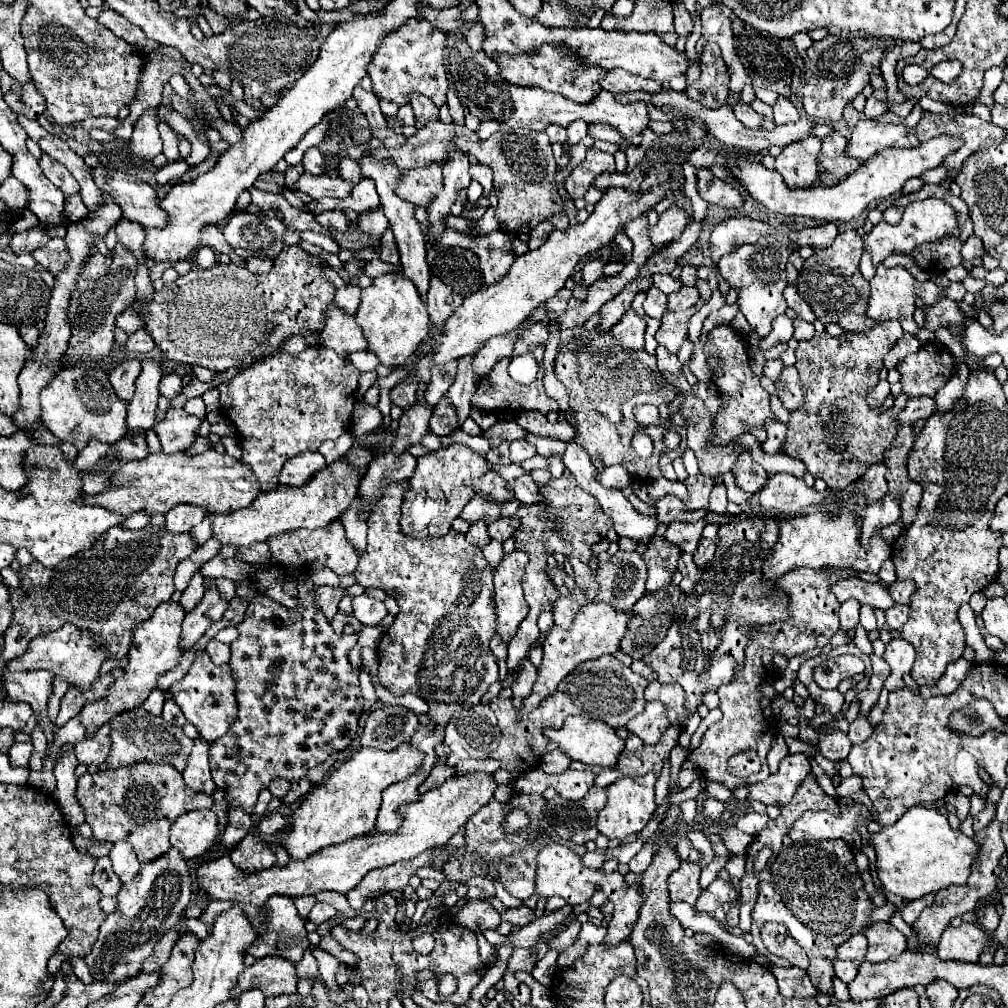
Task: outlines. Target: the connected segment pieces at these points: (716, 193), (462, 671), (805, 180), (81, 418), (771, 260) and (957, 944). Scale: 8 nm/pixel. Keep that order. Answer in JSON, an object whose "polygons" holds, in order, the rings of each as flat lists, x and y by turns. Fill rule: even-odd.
{"polygons":[[[696,169,696,177,698,177,698,195,704,201,728,209,738,209,744,205,742,195,732,185,718,179,710,169]],[[400,481,384,489,384,497,376,503,368,517,368,547,366,553,360,553,358,567,354,571,354,577,360,585,364,587,382,587,386,593,398,591,398,605,400,613,396,615,394,623,390,629,382,635,382,641,378,643,378,657,380,657,380,667,378,667,378,677,380,683,394,695,404,695,404,693,414,693,422,697,428,703,428,717,432,719,436,729,426,729,420,725,420,729,412,735,410,743,424,753,424,763,418,767,418,771,396,783,390,785,384,793,384,801,378,813,376,829,378,831,396,831,402,823,402,817,396,813,398,805,416,801,418,799,418,785,424,783,428,777,428,769,434,761,434,747,444,741,444,727,448,719,452,717,454,711,462,707,472,707,480,703,482,695,488,691,488,687,498,679,498,665,496,657,492,655,488,641,496,633,496,607,494,607,494,585,492,585,492,575,494,571,488,567,488,561,482,555,482,549,476,545,470,545,464,537,464,533,448,531,444,537,438,539,410,539,402,535,398,519,400,519,400,505,404,491,408,487,408,481]],[[808,137,796,143,790,143,776,157,776,171,782,175,784,183,790,189,806,189,818,177,818,157,820,139]],[[62,367,40,393,42,423,60,441,70,441,78,451,86,447,90,439,102,443,116,443,126,435,126,409,128,405,116,397,108,375,102,369]],[[766,235,764,239,758,239,756,245,742,245,718,261,718,273,738,293,738,307,742,309,750,327,760,337,766,337,772,331,772,321,788,309,782,291,788,285,786,263,790,253,792,251,788,251,788,247,782,241,778,241,772,235]],[[962,923,960,927,948,925,938,941,936,955,940,959,976,963,988,941,990,935,976,923]]]}

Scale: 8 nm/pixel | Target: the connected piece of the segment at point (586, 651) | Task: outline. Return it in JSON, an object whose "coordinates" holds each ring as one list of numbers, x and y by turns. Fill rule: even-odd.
{"coordinates":[[588,603,584,605,578,613,576,619,572,621,572,627,568,631,560,629,560,627,552,627,544,639,544,659,538,665,538,679,534,683,534,689,528,697,522,699,522,707,518,713,518,719,522,719,526,713,534,711,540,701,544,701,546,697,556,693,558,683,582,661,588,659,598,659,602,655,612,655,620,649,620,639,624,637,624,631,628,627,632,613,622,613,616,611,614,607,606,605,606,603]]}

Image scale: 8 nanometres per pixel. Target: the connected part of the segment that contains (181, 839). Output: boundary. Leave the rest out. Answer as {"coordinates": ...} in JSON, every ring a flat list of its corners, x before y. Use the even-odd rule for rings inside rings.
{"coordinates":[[198,809,184,813,170,829,170,843,186,859,206,853,218,837,218,817,212,809]]}

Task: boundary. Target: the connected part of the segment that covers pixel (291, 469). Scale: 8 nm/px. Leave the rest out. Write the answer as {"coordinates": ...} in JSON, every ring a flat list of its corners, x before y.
{"coordinates":[[318,451,296,455,288,459,288,463,284,463,282,473,280,473,280,485,302,487,324,467,326,467,326,459]]}

